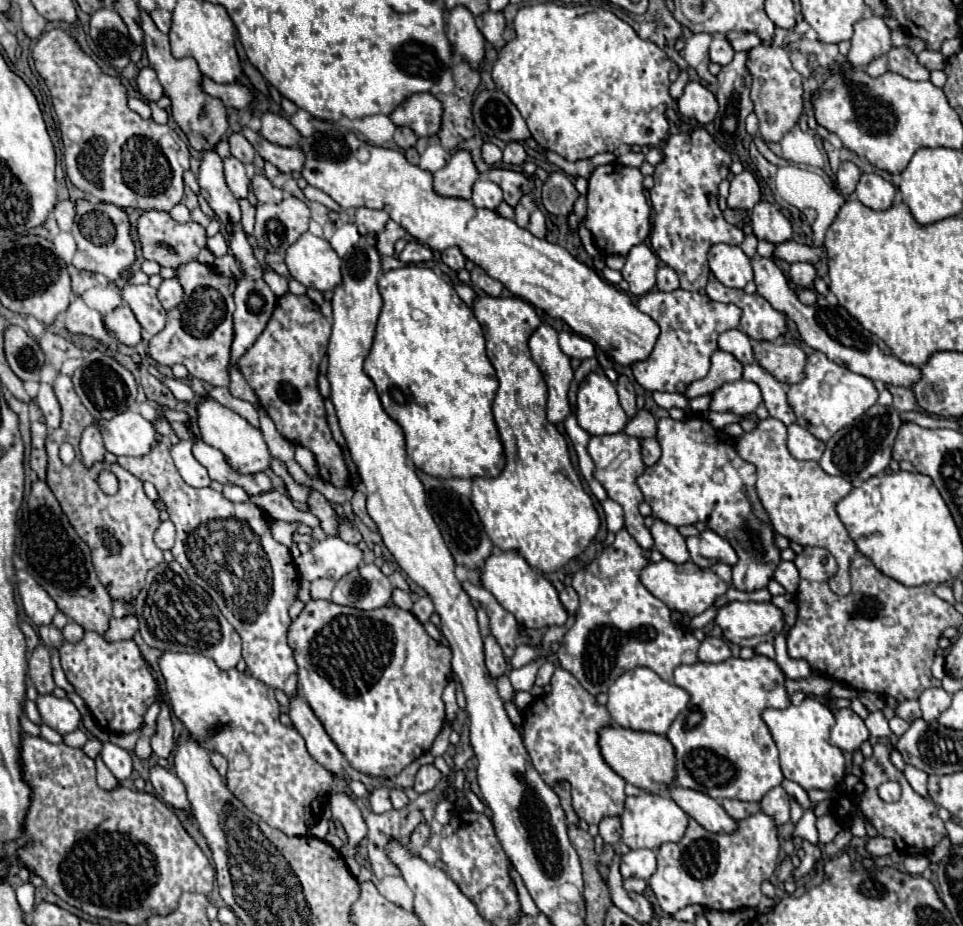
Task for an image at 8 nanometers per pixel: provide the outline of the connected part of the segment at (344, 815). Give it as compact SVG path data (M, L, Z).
M333 792L329 796L329 808L333 812L333 818L341 820L343 828L347 830L347 838L349 840L341 848L341 854L343 856L355 856L357 844L367 834L367 826L365 826L365 820L361 818L361 810L357 808L355 800L345 792Z

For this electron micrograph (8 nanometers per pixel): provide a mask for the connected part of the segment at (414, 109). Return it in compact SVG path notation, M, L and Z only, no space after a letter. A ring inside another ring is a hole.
M425 92L415 94L407 102L403 102L391 114L391 120L395 122L395 126L409 126L417 136L429 138L441 130L441 114L441 102L433 94Z

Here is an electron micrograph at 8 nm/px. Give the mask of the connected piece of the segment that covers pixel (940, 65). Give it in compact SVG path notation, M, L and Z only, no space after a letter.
M923 50L919 54L919 62L929 70L943 70L945 68L945 56L939 50Z

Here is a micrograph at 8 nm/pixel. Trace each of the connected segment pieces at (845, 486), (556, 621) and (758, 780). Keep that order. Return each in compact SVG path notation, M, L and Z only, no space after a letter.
M777 418L759 420L753 432L745 432L737 438L737 452L743 460L757 466L757 494L775 532L801 546L819 546L829 550L839 564L837 576L829 580L831 590L841 596L849 594L849 564L857 546L839 520L835 506L853 490L853 484L841 476L825 474L817 462L795 460L787 450L787 426Z
M517 550L493 552L481 568L481 586L489 590L505 610L515 614L519 624L525 628L563 626L567 622L567 612L557 596L555 586L541 574L533 572L527 560Z
M755 654L749 660L727 658L725 662L707 664L681 664L675 670L675 684L691 694L691 702L675 722L671 724L667 738L675 746L677 754L677 784L683 788L699 790L715 800L733 798L743 802L759 802L771 788L783 782L783 772L779 768L777 746L771 738L769 728L765 726L761 714L767 708L787 708L791 706L789 694L785 690L785 672L779 664L767 656Z

